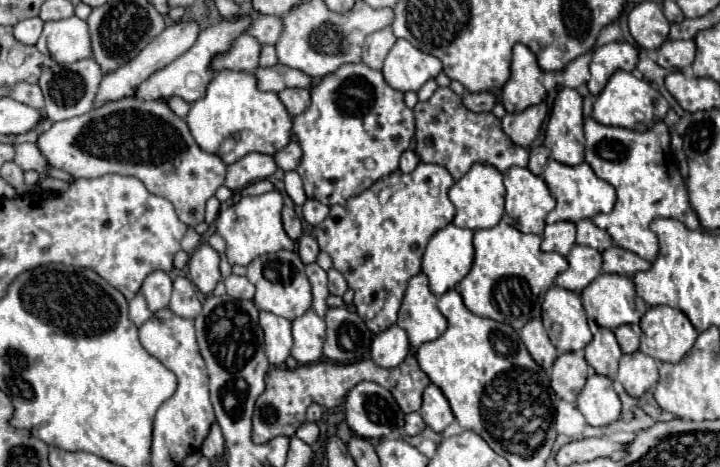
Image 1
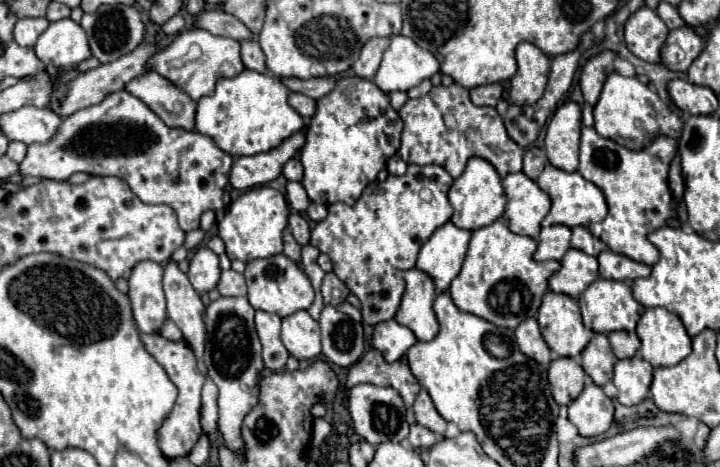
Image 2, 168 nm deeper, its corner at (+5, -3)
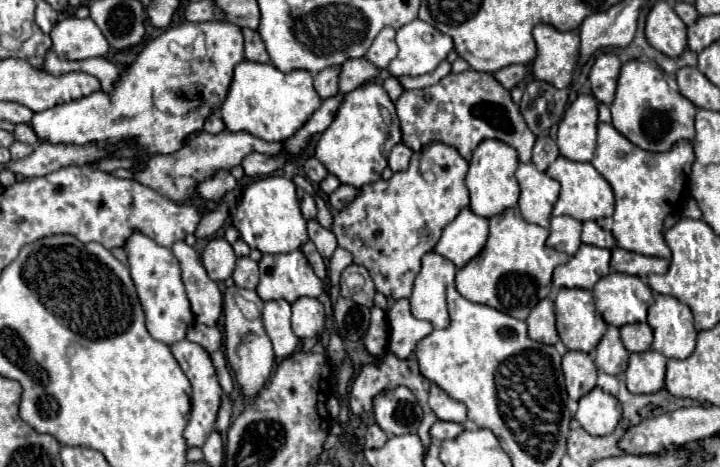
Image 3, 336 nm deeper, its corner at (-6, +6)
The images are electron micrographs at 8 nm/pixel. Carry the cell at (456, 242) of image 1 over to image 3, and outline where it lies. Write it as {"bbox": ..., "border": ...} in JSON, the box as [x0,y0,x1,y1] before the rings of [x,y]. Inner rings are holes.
{"bbox":[434,208,488,268],"border":[[[464,208],[456,220],[444,228],[434,252],[450,258],[458,268],[462,268],[480,254],[486,240],[488,220],[474,214],[470,208]]]}

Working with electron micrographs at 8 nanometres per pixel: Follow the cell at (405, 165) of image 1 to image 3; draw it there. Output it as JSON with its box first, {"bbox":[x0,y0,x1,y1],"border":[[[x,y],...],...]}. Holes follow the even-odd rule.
{"bbox":[388,144,412,172],"border":[[[396,144],[388,156],[388,166],[392,168],[392,172],[402,172],[408,168],[410,158],[412,158],[412,150],[404,144]]]}

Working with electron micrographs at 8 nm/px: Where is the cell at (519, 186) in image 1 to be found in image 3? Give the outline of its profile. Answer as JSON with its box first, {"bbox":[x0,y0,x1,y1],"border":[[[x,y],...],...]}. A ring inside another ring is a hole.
{"bbox":[516,164,560,228],"border":[[[520,164],[516,170],[516,180],[520,184],[518,208],[522,218],[530,224],[548,228],[560,184],[544,172],[538,172],[534,164]]]}

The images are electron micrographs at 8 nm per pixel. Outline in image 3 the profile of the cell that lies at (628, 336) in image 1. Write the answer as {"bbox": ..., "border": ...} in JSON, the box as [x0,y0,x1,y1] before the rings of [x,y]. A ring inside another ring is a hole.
{"bbox":[620,324,652,352],"border":[[[626,324],[620,328],[620,336],[628,352],[646,352],[652,346],[652,330],[648,324]]]}

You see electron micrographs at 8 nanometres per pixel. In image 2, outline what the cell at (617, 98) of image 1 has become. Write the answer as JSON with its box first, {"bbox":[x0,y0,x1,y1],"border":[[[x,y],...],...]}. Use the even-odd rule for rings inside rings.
{"bbox":[593,71,683,149],"border":[[[617,71],[607,77],[601,97],[593,107],[593,117],[595,117],[593,127],[599,135],[613,139],[627,149],[643,149],[659,135],[669,135],[677,139],[681,135],[681,125],[683,125],[679,115],[675,115],[657,97],[655,91],[651,91],[637,77],[623,77]]]}

